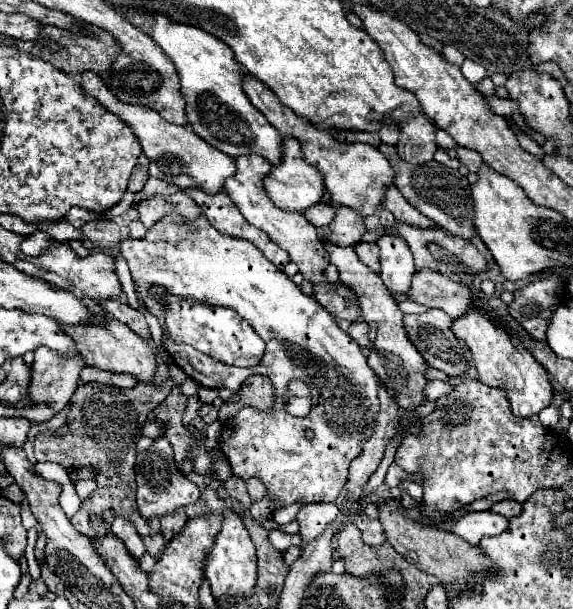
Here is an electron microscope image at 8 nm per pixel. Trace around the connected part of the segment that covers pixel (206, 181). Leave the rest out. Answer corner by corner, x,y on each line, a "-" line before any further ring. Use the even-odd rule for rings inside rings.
81,72
81,88
85,96
95,98
103,108
119,116
137,136
143,154
149,158
149,176
165,180
169,184
177,184
181,188
203,188
209,194
215,194
223,190
223,180
231,174
235,174
235,160
211,144
207,144
203,138
199,138
189,126
175,126
159,116
159,112
143,106
131,106
119,102
111,90
105,86
99,74
95,72

